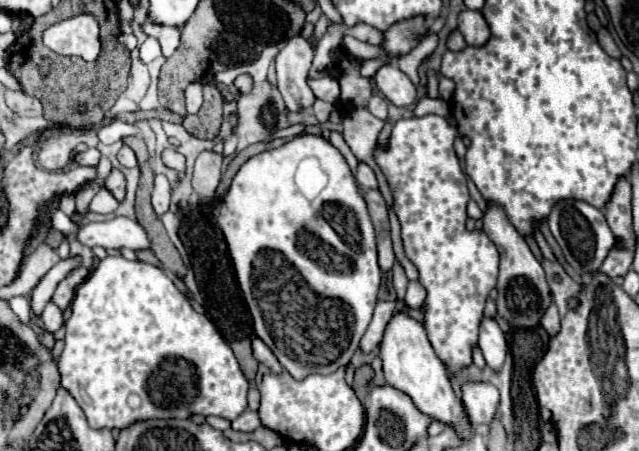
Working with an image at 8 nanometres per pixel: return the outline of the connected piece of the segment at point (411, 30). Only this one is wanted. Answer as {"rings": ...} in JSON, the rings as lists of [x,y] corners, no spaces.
{"rings":[[[409,19],[409,21],[401,21],[393,27],[389,27],[389,31],[385,33],[385,41],[383,41],[383,47],[401,57],[405,55],[407,51],[411,51],[417,41],[413,39],[417,33],[425,33],[427,25],[425,25],[425,19]]]}

